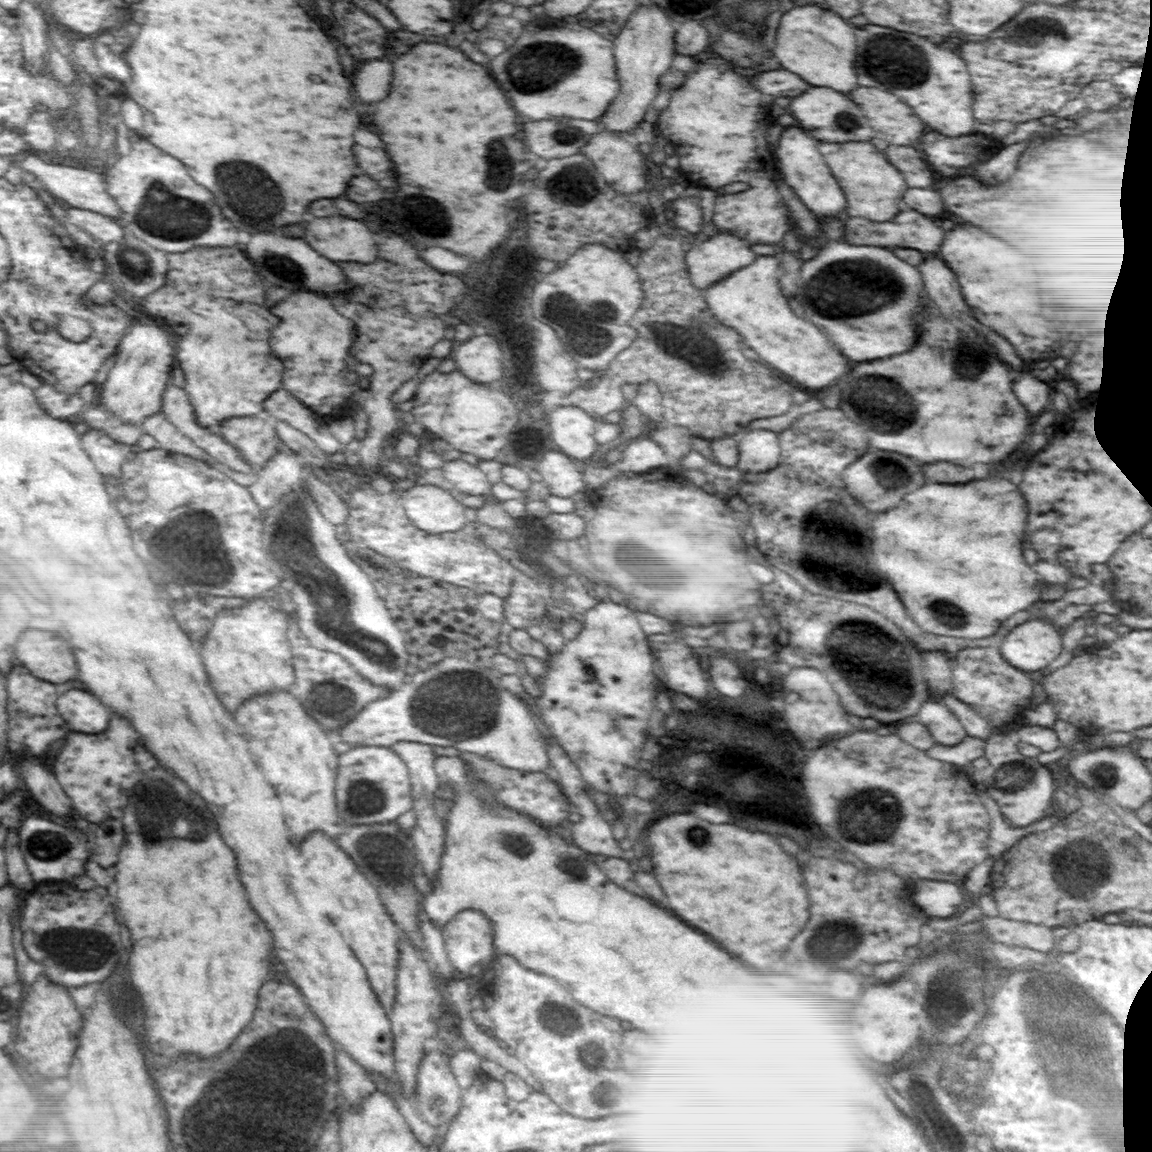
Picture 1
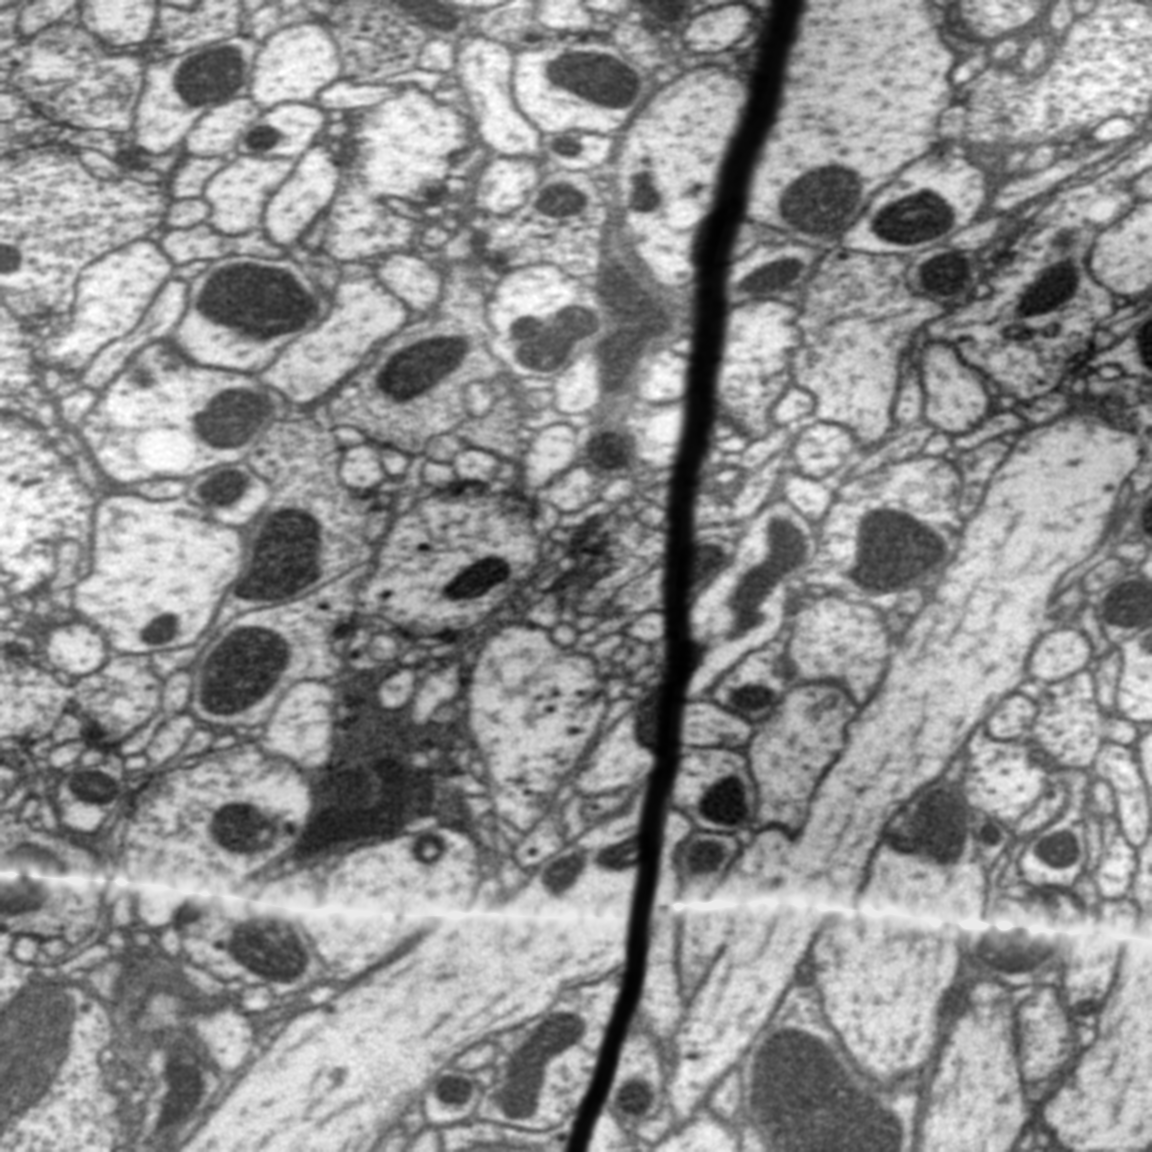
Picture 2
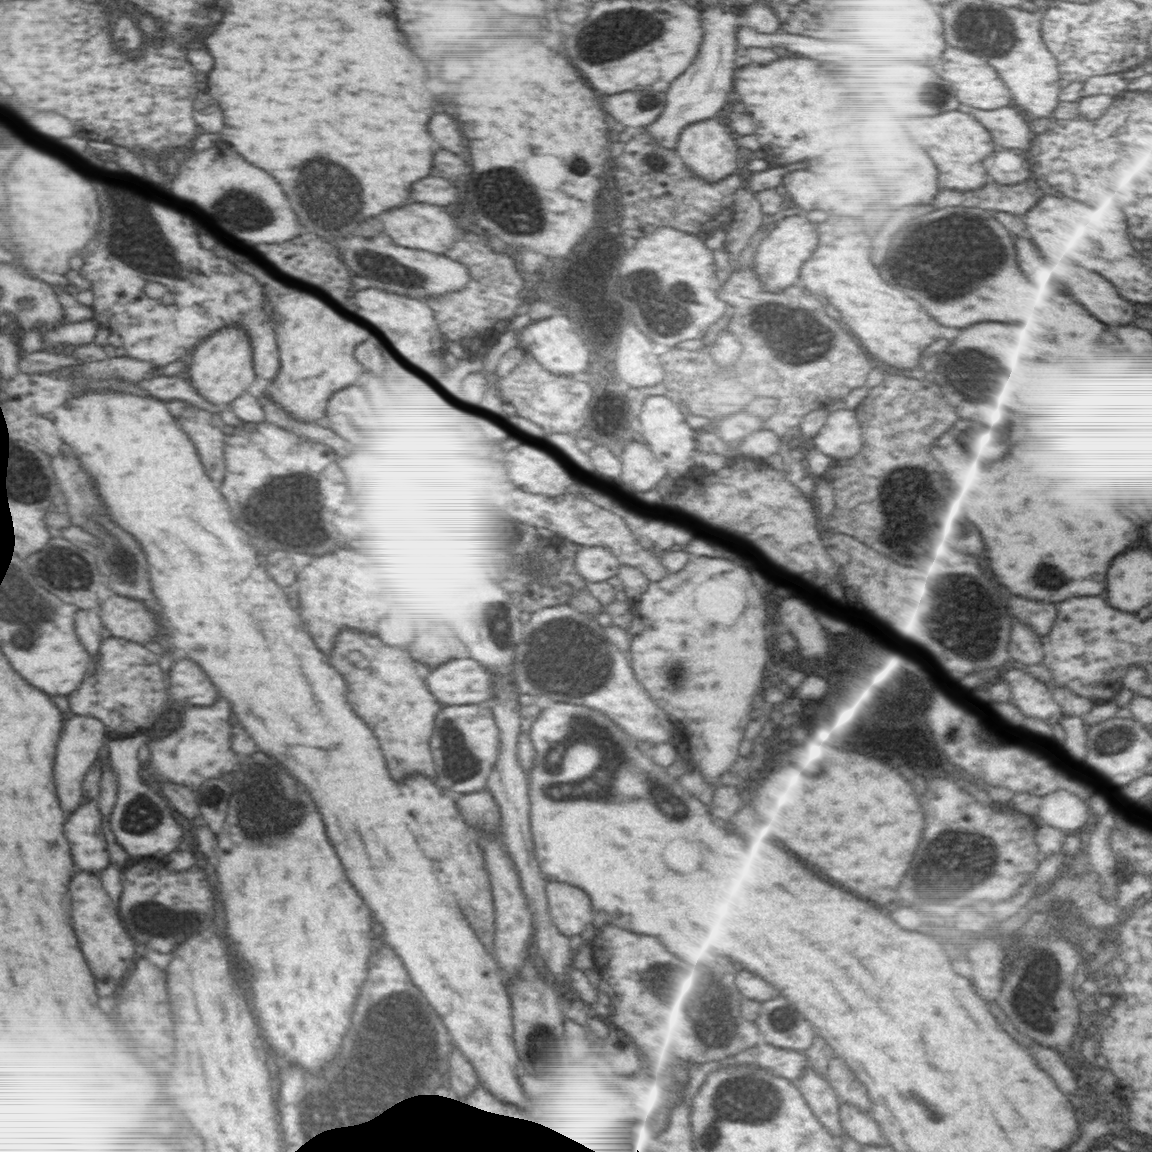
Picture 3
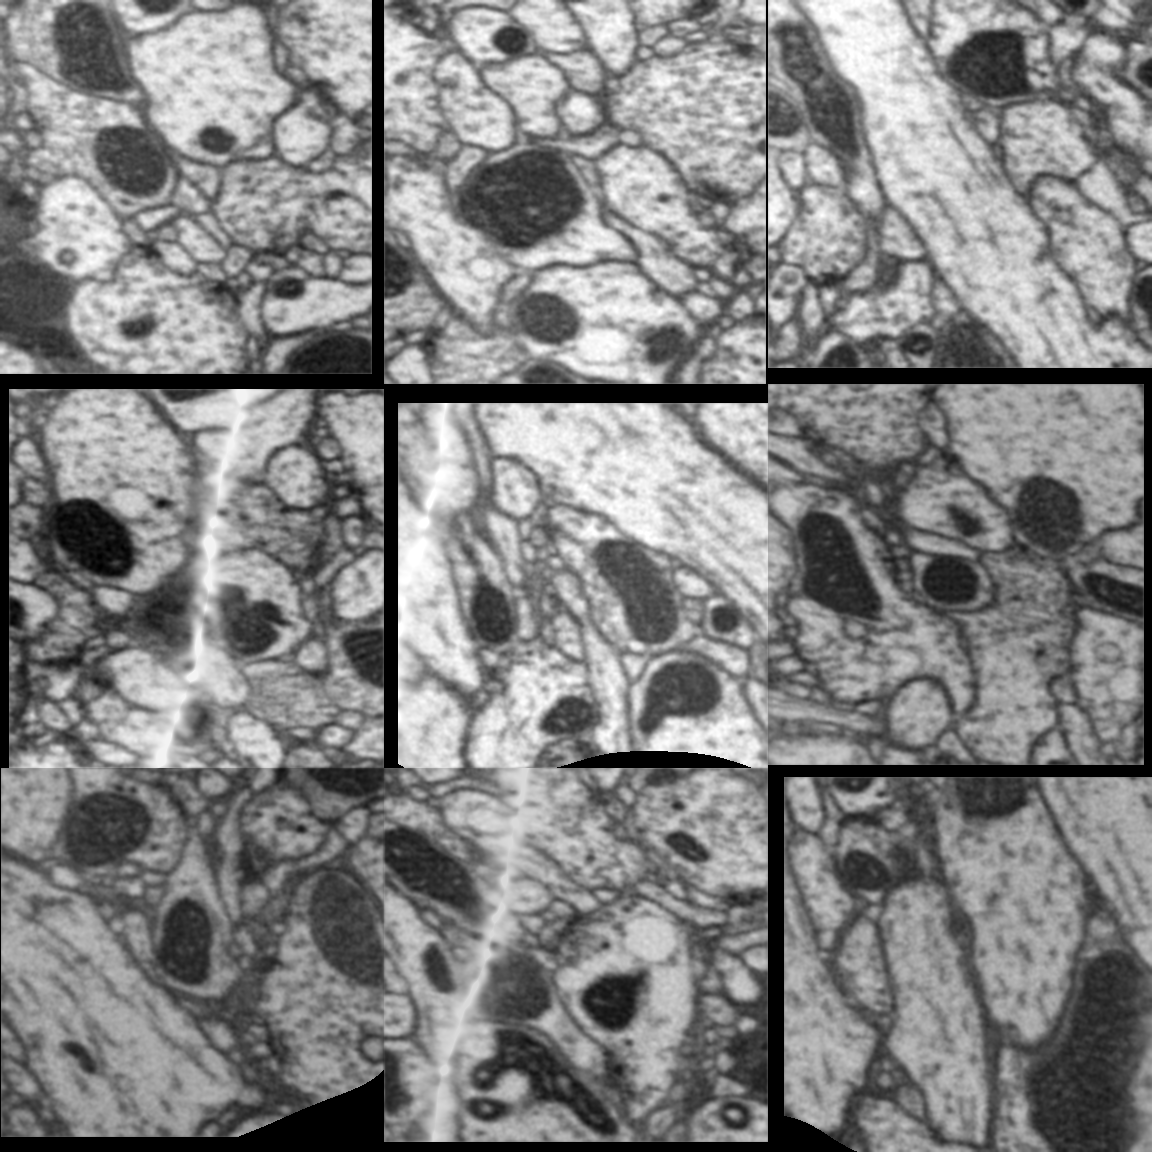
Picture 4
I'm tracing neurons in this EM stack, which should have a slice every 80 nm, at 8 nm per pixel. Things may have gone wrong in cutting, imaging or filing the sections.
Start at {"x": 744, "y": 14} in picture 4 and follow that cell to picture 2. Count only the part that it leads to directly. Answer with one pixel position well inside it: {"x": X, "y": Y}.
{"x": 4, "y": 106}

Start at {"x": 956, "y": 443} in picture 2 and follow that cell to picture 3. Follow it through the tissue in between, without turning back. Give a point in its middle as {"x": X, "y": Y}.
{"x": 178, "y": 388}

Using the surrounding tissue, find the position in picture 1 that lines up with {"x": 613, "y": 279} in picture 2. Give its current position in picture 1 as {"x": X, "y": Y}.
{"x": 525, "y": 266}

